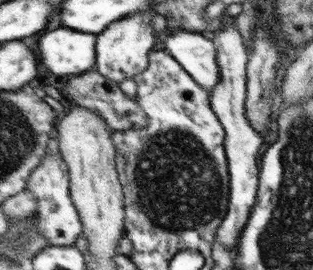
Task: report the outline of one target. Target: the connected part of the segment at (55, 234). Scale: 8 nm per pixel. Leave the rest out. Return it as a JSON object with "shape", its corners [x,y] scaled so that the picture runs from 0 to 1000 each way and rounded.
{"shape":[[[153,559],[153,578],[99,648],[93,700],[125,737],[128,863],[157,885],[166,911],[240,911],[243,893],[268,874],[268,830],[227,711],[227,619],[211,600],[195,559],[173,570]]]}

